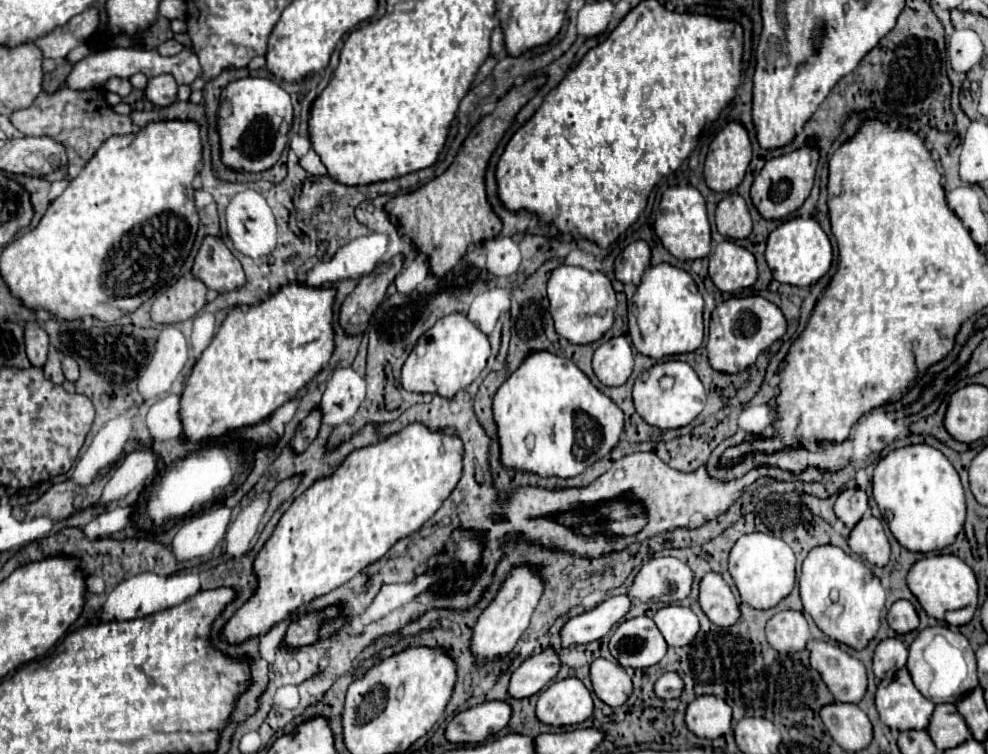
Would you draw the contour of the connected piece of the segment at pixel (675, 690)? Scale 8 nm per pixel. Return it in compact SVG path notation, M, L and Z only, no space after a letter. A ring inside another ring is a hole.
M664 672L654 684L654 692L662 700L678 698L682 688L684 688L684 682L680 680L680 676L676 676L676 672Z

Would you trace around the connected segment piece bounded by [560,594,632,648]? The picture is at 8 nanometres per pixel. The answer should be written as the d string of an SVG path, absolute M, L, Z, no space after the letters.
M614 596L598 604L596 608L568 618L560 630L560 642L564 648L590 644L610 632L610 628L628 612L632 600L630 596Z

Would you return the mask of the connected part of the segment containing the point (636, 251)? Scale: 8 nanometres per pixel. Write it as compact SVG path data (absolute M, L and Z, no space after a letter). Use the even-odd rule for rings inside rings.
M636 240L628 244L622 254L614 262L614 274L616 280L622 284L640 284L640 278L644 270L650 266L650 248L644 240Z

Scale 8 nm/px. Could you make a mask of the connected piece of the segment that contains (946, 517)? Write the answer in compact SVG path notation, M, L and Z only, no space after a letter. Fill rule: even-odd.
M928 444L892 450L876 464L874 500L894 538L914 552L932 552L950 546L966 518L966 498L958 472L940 450Z

